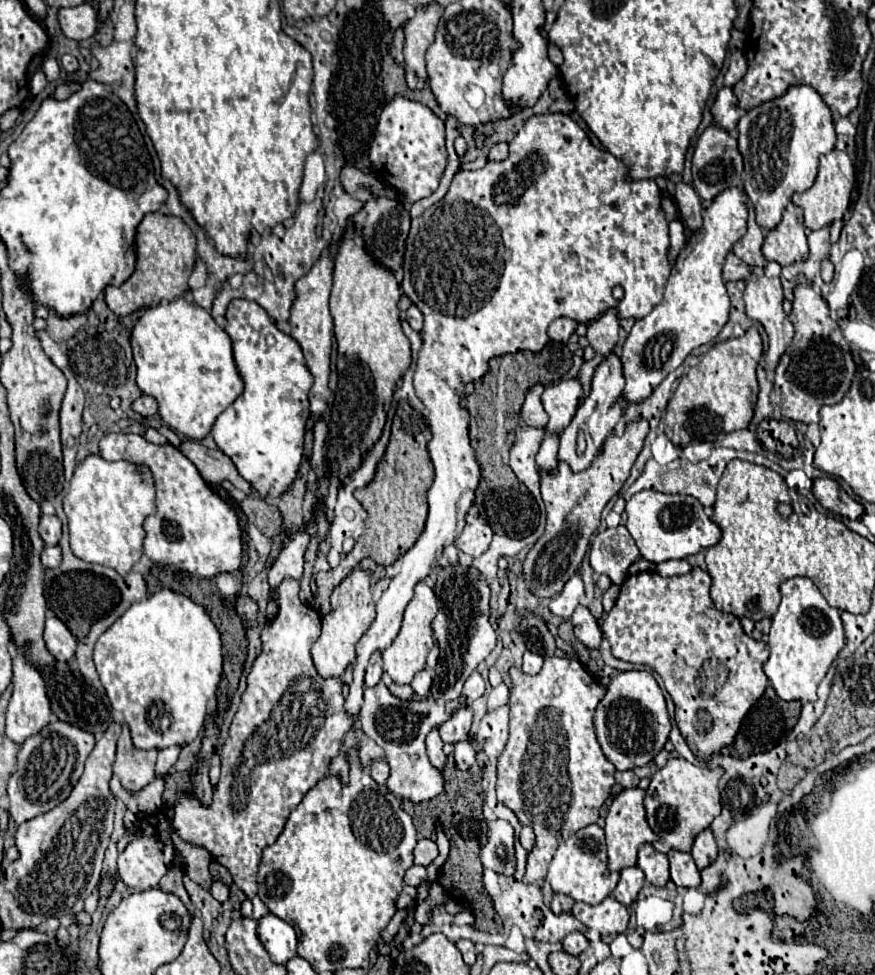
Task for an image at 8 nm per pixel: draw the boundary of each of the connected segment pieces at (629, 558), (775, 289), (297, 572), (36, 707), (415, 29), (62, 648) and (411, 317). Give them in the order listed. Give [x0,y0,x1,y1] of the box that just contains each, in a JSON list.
[[590,524,640,584],[744,266,794,372],[268,524,312,588],[6,650,50,744],[404,2,444,82],[44,616,76,660],[406,304,422,330]]

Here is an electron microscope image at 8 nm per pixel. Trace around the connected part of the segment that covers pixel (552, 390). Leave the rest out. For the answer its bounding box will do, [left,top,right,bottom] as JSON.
[542,377,582,436]

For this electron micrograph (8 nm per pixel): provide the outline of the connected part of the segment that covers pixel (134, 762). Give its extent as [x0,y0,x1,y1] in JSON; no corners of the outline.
[114,722,158,794]

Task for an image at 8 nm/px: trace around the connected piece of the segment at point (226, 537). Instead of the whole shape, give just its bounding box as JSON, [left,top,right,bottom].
[100,432,242,578]

